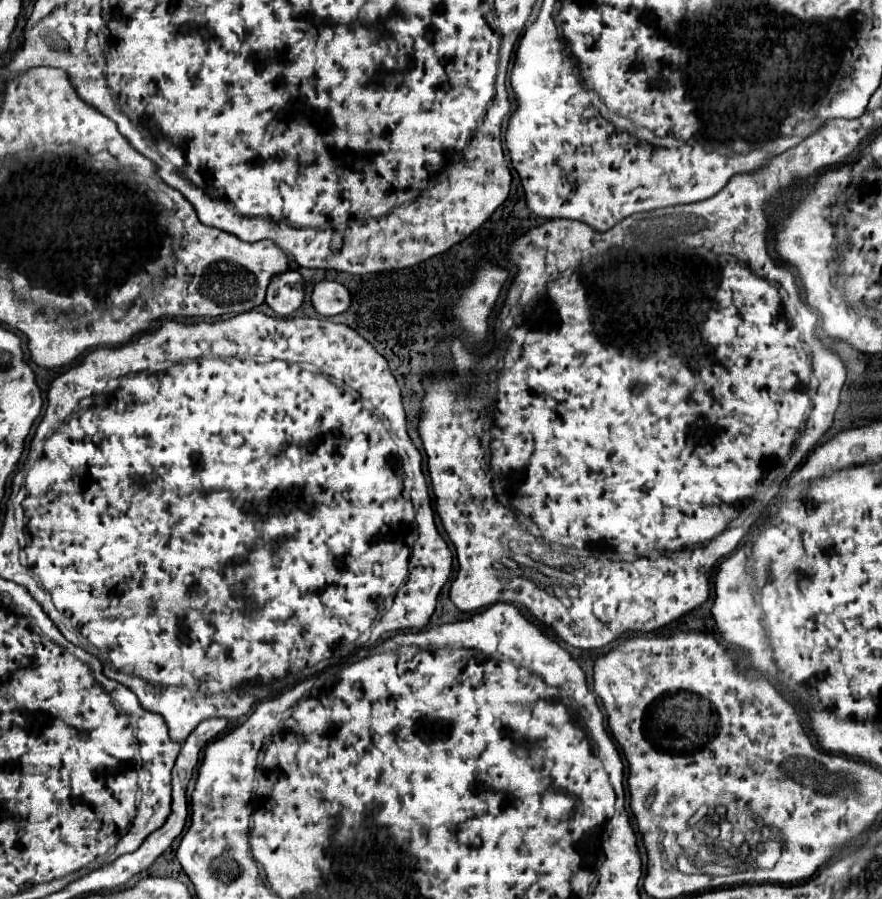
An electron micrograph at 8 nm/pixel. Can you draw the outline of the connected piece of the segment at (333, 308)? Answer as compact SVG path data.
M319 281L313 287L311 303L319 315L333 317L337 313L343 313L349 307L351 299L349 299L349 291L341 283Z

